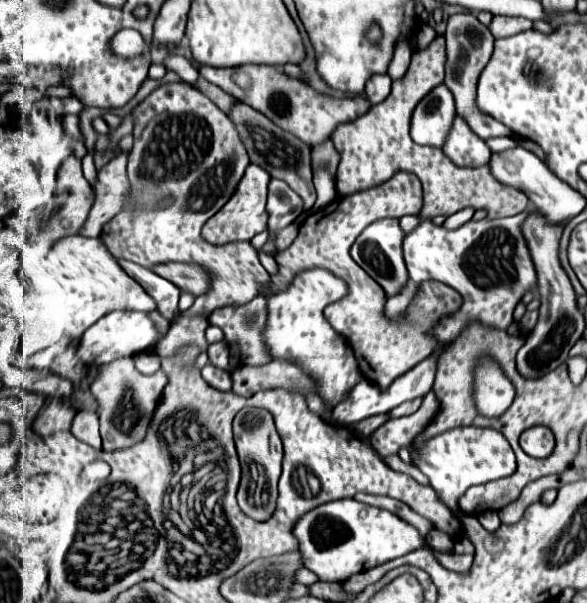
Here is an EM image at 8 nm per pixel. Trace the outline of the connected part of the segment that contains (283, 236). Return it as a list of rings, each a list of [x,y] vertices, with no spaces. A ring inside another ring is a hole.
[[[287,226],[286,228],[276,232],[276,240],[274,242],[274,244],[276,244],[276,249],[282,251],[288,248],[288,246],[290,246],[290,244],[295,240],[298,232],[298,226]]]

